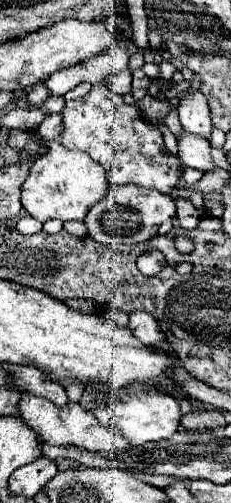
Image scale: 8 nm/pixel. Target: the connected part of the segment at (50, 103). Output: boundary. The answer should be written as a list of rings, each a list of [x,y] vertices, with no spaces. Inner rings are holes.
[[[48,97],[48,101],[40,107],[40,109],[44,109],[44,111],[48,111],[48,113],[62,113],[62,109],[64,109],[64,97]]]

